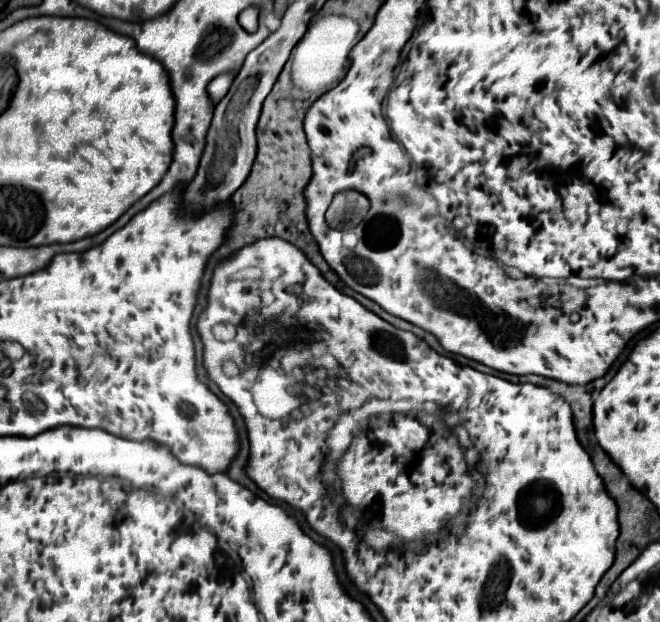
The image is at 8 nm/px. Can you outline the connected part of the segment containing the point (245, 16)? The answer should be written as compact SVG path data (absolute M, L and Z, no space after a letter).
M250 6L240 14L240 24L244 26L244 30L248 30L248 32L256 32L258 30L258 14L260 14L260 10L256 6L254 8Z

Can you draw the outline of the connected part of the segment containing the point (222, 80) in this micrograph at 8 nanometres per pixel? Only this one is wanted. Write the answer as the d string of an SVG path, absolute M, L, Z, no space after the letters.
M224 72L224 74L216 76L216 78L208 84L208 94L212 96L214 102L220 102L220 100L226 96L232 80L234 80L234 74L232 74L232 72L228 72L228 74Z

